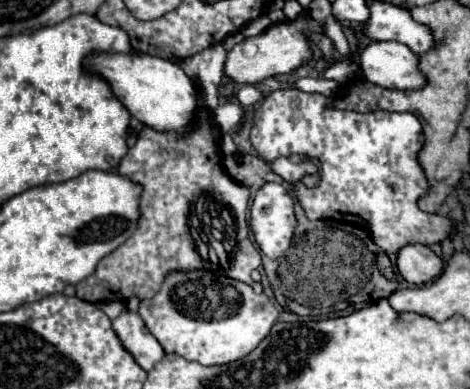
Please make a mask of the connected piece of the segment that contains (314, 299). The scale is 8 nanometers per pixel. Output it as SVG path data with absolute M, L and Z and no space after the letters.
M297 206L297 220L299 226L285 258L269 260L263 256L265 274L269 276L277 302L285 310L301 316L331 314L345 310L345 306L349 304L367 304L379 298L387 298L389 292L397 290L399 280L387 278L379 272L379 268L375 266L377 248L373 244L371 248L367 248L367 244L359 240L359 232L351 232L351 228L355 226L347 224L335 228L335 222L327 220L311 222L305 218L299 206Z

